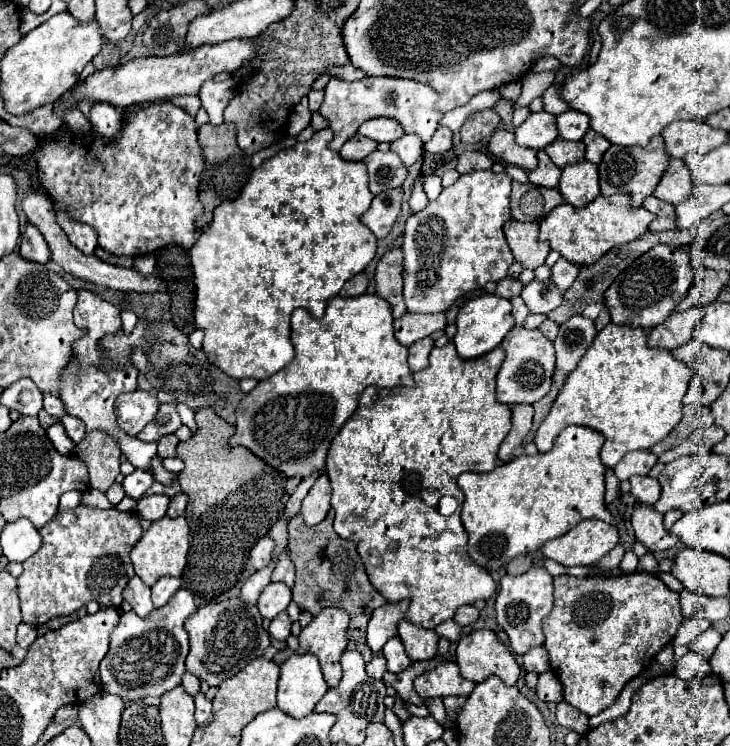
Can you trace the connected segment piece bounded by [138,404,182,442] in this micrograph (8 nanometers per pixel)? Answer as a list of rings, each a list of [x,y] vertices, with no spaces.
[[[160,404],[156,418],[152,420],[152,424],[148,424],[138,438],[144,442],[152,442],[152,440],[160,440],[166,434],[172,434],[176,428],[180,428],[180,416],[176,412],[176,408],[172,404]]]

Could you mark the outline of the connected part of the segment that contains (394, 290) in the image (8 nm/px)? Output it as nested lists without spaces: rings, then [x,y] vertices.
[[[400,250],[386,252],[382,260],[378,262],[376,294],[390,304],[394,318],[400,318],[400,314],[408,312],[404,306],[404,298],[402,298],[402,254]]]

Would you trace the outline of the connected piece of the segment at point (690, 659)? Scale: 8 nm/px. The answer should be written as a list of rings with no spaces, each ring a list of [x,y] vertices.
[[[690,652],[676,662],[676,670],[674,670],[674,674],[680,676],[682,680],[692,680],[692,678],[704,676],[708,672],[712,672],[708,660],[706,658],[700,658],[696,654],[690,654]]]

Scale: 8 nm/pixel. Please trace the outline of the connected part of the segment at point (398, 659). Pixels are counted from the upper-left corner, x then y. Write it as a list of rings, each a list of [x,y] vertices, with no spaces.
[[[398,636],[390,638],[390,640],[386,642],[386,646],[384,646],[382,652],[384,652],[386,662],[388,662],[388,672],[398,674],[398,672],[406,670],[406,668],[412,664],[412,662],[408,660],[408,656],[406,656],[406,652],[404,652],[404,646],[402,646],[402,642],[400,642]]]

